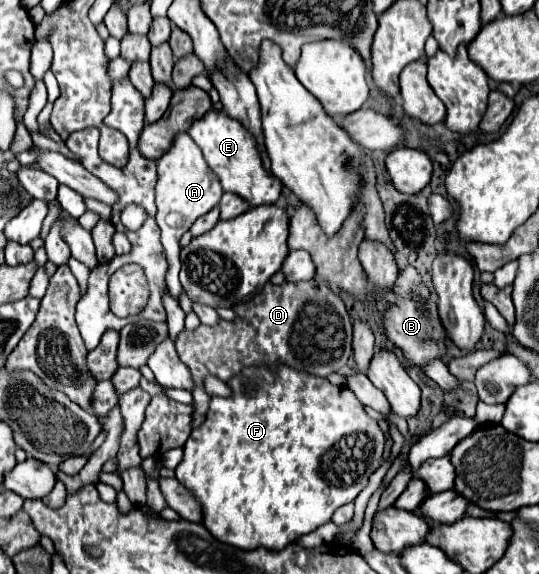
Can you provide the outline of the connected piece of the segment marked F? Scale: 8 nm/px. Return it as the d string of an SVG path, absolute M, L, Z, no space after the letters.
M254 366L244 368L228 384L232 396L212 396L206 420L186 440L176 478L200 502L202 524L216 540L242 550L260 546L282 550L326 524L342 504L354 502L368 484L370 474L378 468L384 434L348 388L332 386L326 378L292 368L270 372L266 366Z

